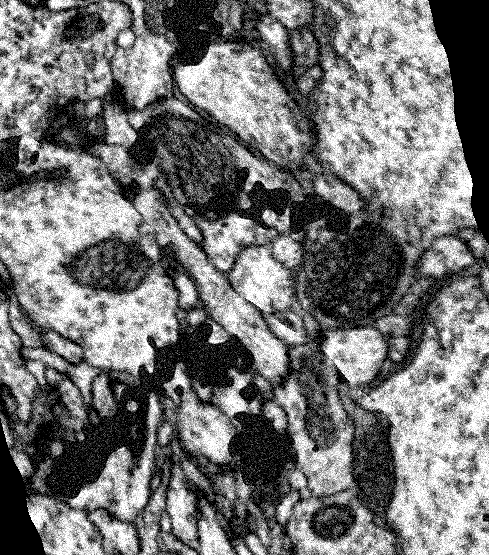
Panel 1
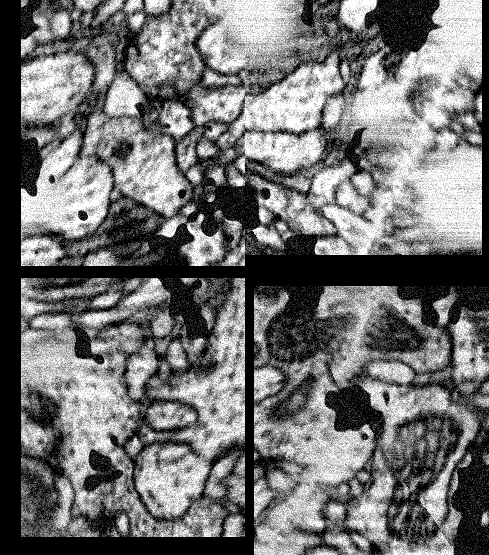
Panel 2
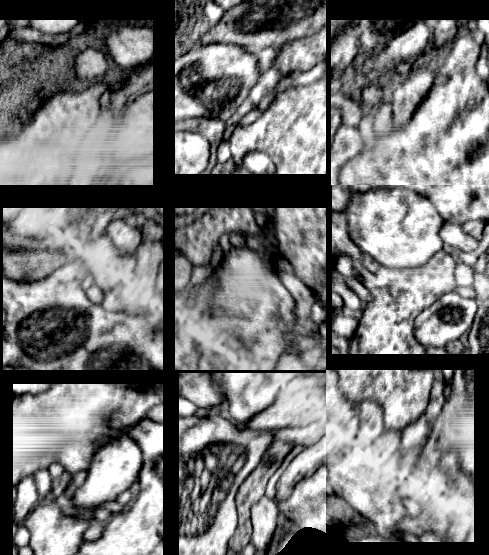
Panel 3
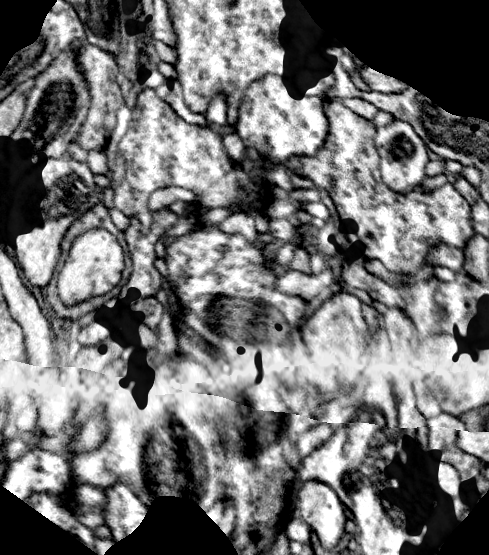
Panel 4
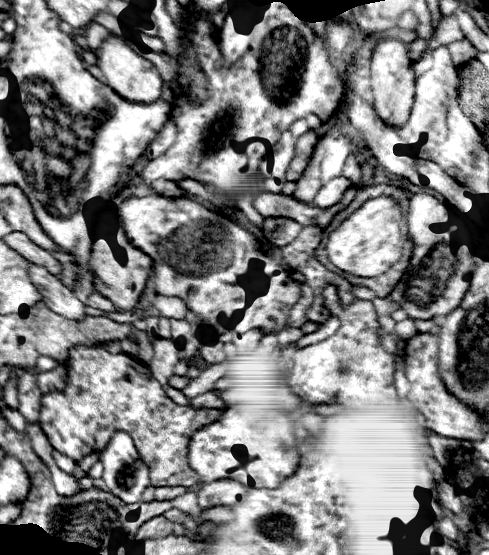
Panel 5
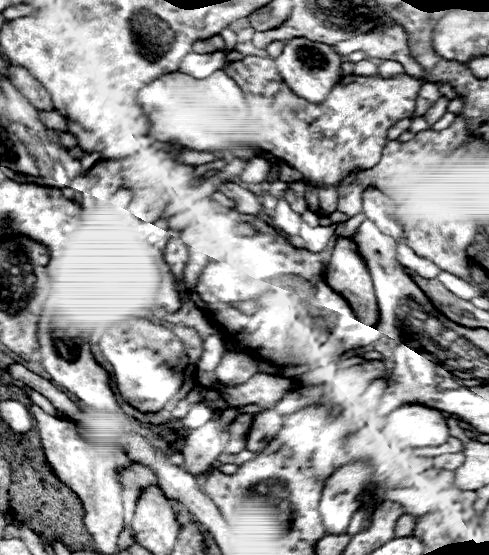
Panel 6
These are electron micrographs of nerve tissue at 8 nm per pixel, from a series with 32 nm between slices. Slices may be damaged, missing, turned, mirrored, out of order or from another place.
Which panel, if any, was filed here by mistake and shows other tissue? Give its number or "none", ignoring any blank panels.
1

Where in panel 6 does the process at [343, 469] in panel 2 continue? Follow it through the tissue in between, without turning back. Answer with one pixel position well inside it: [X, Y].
[413, 424]

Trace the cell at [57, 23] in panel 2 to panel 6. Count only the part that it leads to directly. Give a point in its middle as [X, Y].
[286, 218]

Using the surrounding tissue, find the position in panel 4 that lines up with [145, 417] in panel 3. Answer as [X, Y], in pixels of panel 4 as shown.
[302, 458]

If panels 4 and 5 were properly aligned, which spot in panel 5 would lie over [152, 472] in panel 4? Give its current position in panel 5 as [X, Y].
[298, 48]

